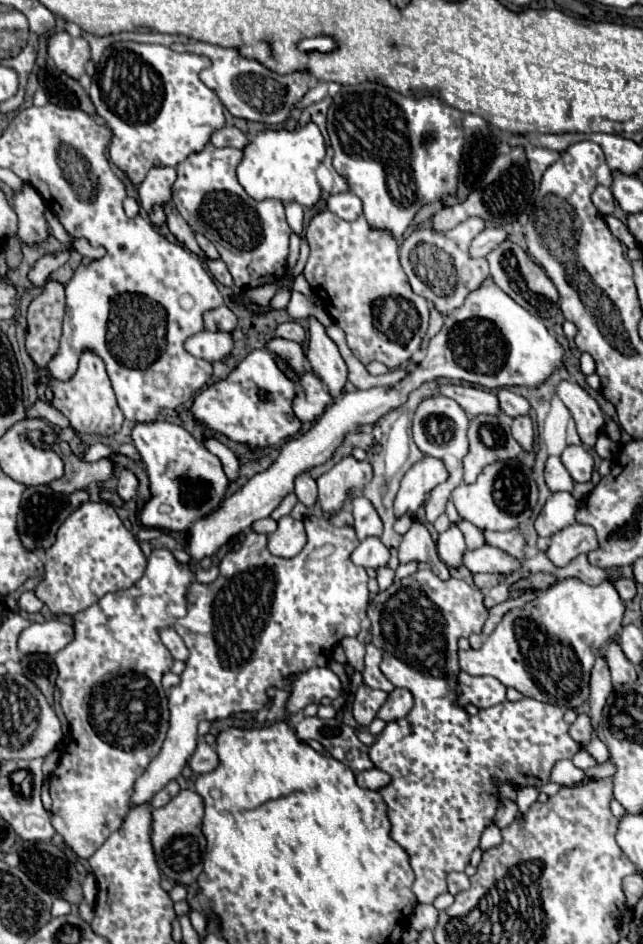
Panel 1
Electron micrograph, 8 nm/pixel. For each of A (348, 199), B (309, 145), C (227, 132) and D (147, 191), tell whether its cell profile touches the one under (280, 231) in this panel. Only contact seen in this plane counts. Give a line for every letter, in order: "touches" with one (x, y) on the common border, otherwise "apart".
A: apart
B: touches (245, 189)
C: touches (226, 147)
D: touches (173, 184)

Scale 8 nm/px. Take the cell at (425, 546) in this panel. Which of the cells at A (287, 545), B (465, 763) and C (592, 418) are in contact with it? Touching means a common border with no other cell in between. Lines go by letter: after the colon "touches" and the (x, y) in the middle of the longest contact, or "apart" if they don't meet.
A: apart
B: touches (435, 573)
C: apart

